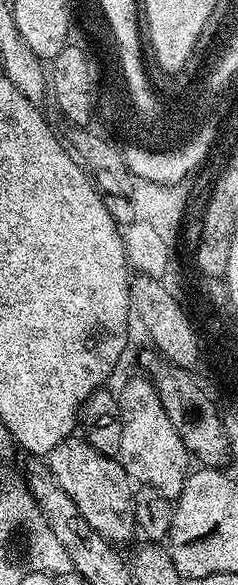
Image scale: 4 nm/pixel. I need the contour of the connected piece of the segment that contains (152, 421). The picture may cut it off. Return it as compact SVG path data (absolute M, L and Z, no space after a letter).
M143 375L129 378L123 387L127 391L118 392L120 402L127 403L131 400L133 395L129 390L137 389L137 406L134 407L133 412L130 409L123 409L121 413L123 430L117 460L132 482L153 487L166 497L178 498L183 490L179 486L179 477L182 476L183 450L182 445L179 445L179 438L171 432L171 425L167 424L166 417L163 417L163 412L159 409L158 391L154 383Z

